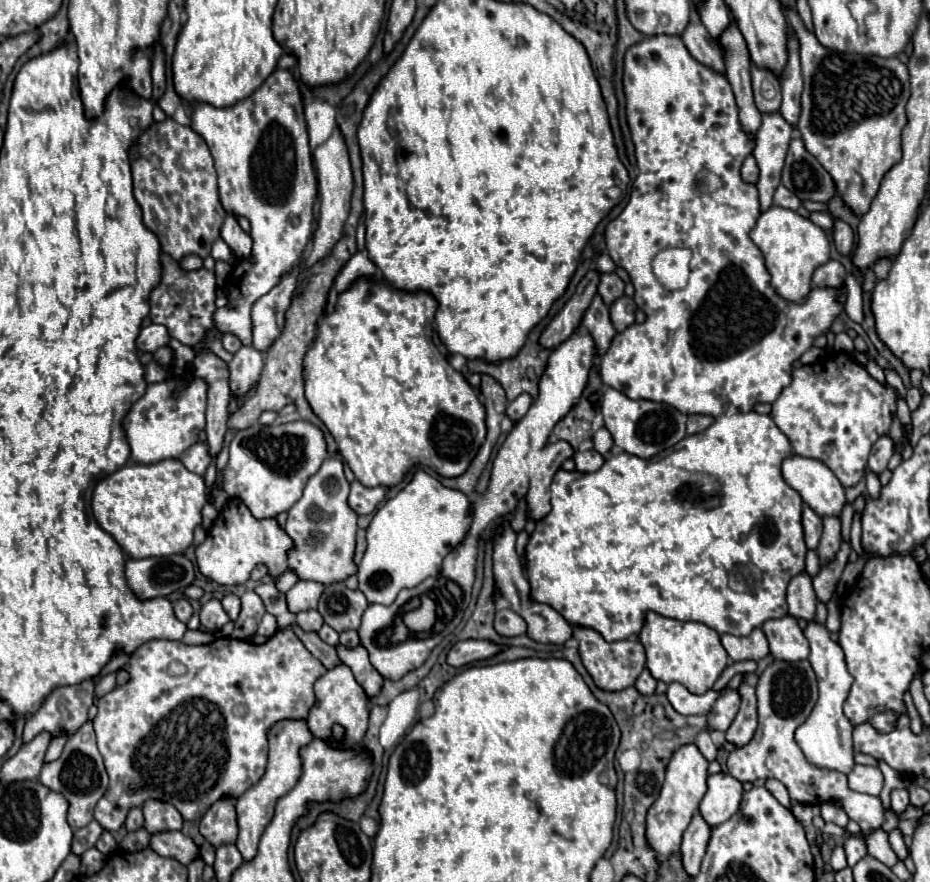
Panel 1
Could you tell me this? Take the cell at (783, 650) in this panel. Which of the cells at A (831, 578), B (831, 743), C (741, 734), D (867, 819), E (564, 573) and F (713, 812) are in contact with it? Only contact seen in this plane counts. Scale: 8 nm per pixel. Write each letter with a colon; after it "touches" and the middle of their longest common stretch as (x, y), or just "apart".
A: apart
B: touches (806, 640)
C: apart
D: touches (791, 660)
E: touches (773, 618)
F: apart

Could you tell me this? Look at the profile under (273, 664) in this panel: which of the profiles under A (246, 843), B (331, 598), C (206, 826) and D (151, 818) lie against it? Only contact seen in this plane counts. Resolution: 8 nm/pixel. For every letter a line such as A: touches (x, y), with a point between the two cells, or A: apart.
A: touches (267, 751)
B: apart
C: touches (216, 800)
D: touches (166, 802)

